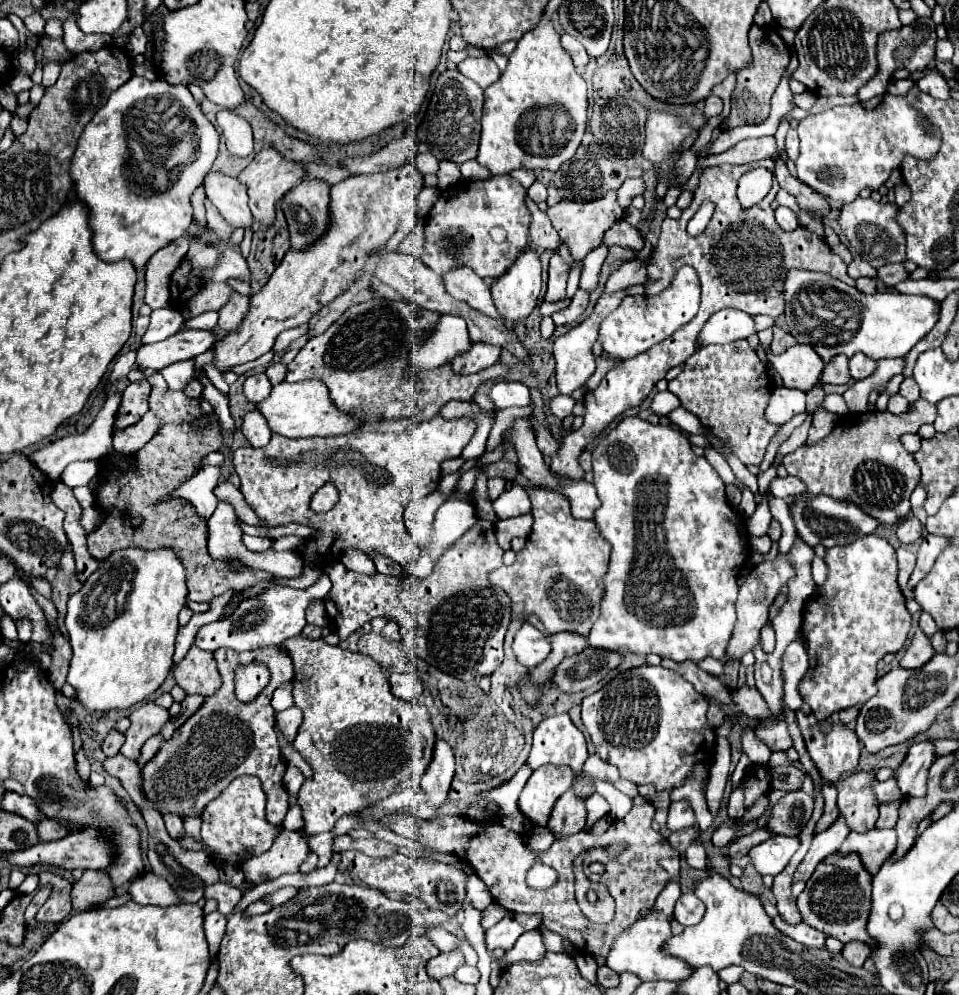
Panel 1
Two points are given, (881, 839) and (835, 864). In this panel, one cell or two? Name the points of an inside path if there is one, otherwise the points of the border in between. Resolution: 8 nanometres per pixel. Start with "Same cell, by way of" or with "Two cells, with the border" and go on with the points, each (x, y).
Two cells, with the border (838, 853), (841, 853), (842, 855), (847, 855), (856, 852), (859, 855), (859, 858), (862, 858), (863, 866), (867, 869), (867, 872), (873, 875)

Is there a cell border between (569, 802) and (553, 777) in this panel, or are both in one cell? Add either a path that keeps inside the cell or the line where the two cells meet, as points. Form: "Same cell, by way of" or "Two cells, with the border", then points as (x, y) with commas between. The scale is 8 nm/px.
Two cells, with the border (548, 825), (548, 819), (557, 798), (567, 792), (569, 788), (574, 787)

